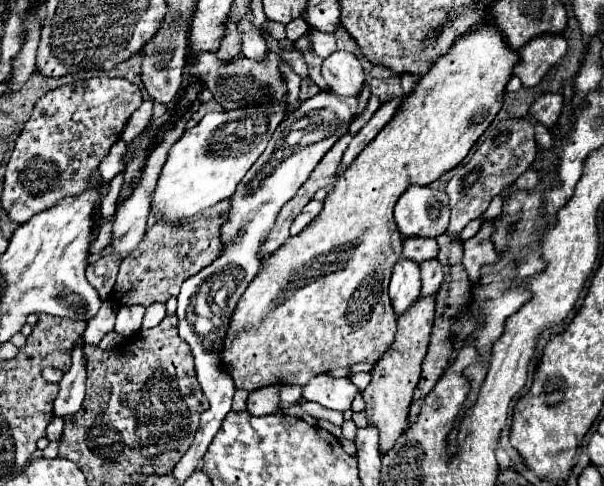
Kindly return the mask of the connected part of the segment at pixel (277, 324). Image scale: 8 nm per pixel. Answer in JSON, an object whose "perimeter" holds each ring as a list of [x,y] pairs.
{"perimeter":[[[484,23],[478,29],[472,29],[472,33],[466,33],[462,41],[456,41],[456,45],[452,45],[450,53],[440,57],[438,63],[424,75],[418,79],[414,91],[402,101],[402,109],[396,113],[396,117],[392,117],[392,121],[366,145],[366,149],[352,161],[352,165],[348,165],[340,177],[336,179],[334,187],[330,189],[330,193],[324,199],[324,209],[320,211],[320,215],[308,225],[304,227],[298,235],[290,237],[278,251],[274,251],[270,257],[266,257],[262,261],[262,267],[258,271],[258,275],[252,279],[252,283],[248,285],[248,289],[244,291],[244,295],[240,297],[234,313],[232,313],[232,321],[224,339],[224,369],[230,373],[236,389],[246,389],[246,391],[256,391],[260,387],[268,387],[268,385],[304,385],[310,377],[318,375],[318,373],[326,373],[338,367],[348,367],[354,363],[376,363],[392,345],[394,335],[396,335],[396,313],[390,305],[390,297],[388,297],[388,283],[390,283],[390,275],[392,275],[392,267],[394,263],[402,257],[402,239],[400,233],[396,229],[394,217],[392,217],[392,209],[396,205],[396,201],[400,199],[400,195],[412,187],[412,185],[430,185],[434,183],[438,177],[442,177],[446,171],[454,169],[472,149],[472,145],[478,141],[478,137],[486,131],[486,127],[492,123],[492,119],[496,117],[496,113],[502,109],[502,97],[504,97],[504,87],[508,83],[508,77],[512,75],[512,67],[518,63],[518,53],[508,49],[506,41],[500,37],[500,31],[490,25]]]}

